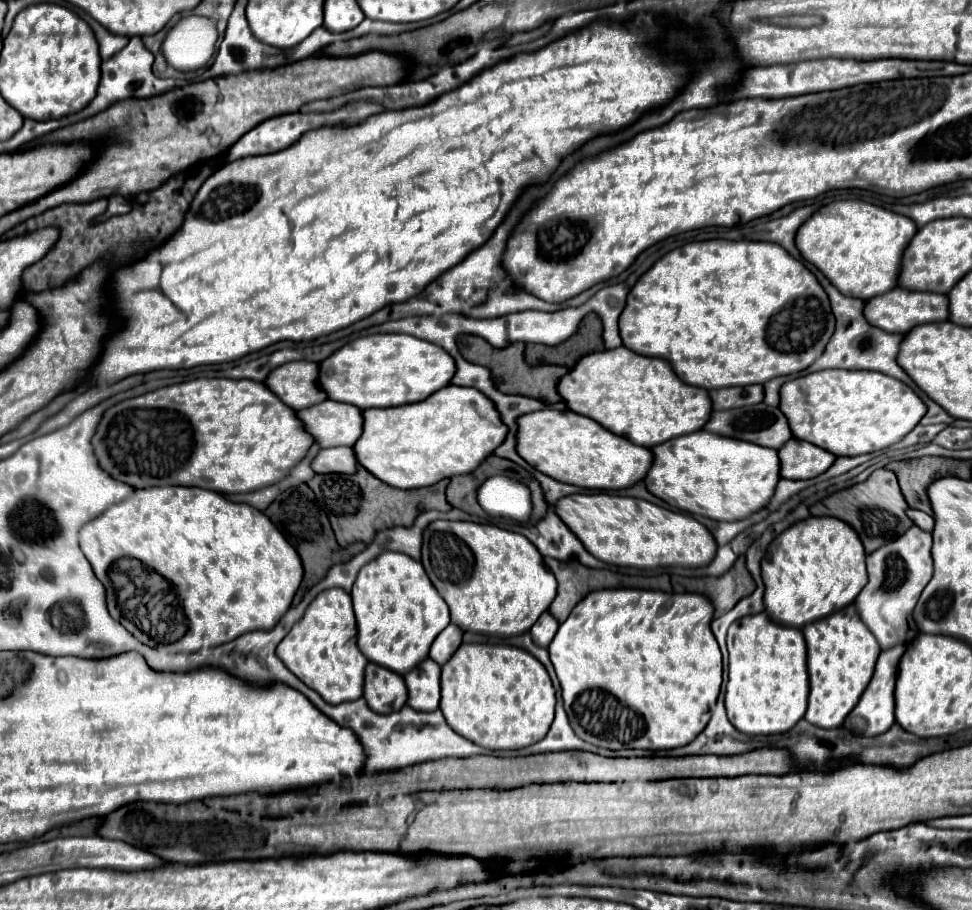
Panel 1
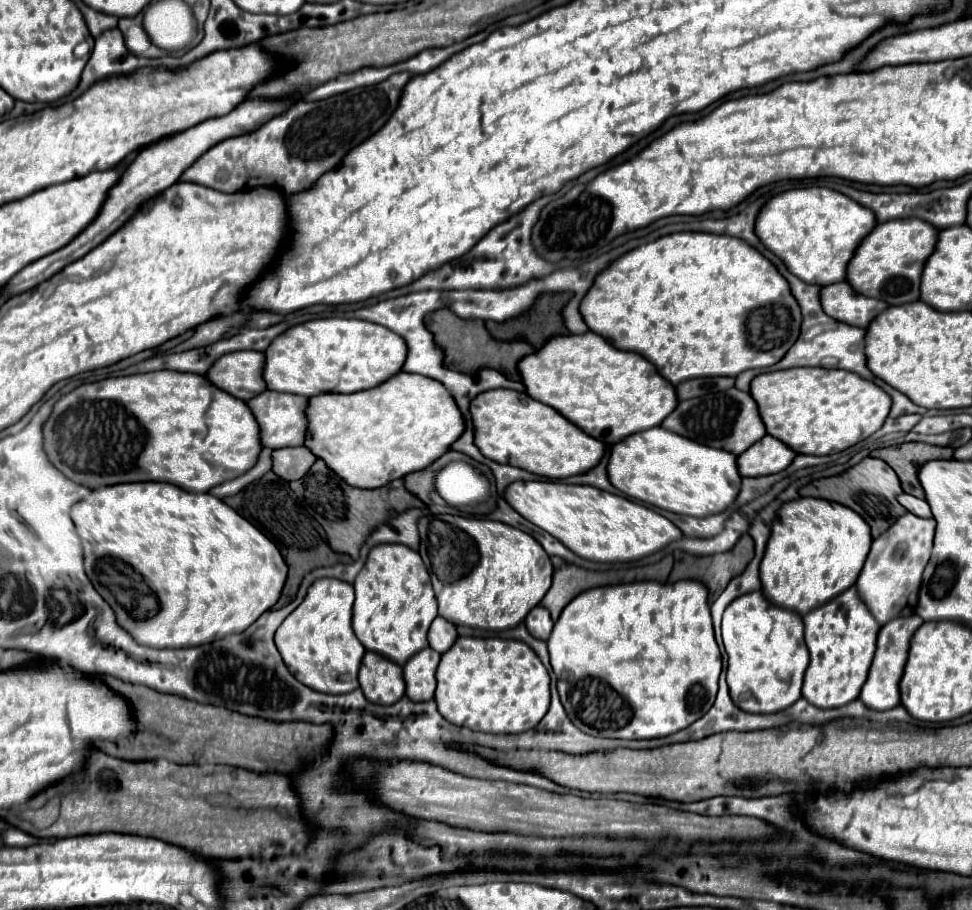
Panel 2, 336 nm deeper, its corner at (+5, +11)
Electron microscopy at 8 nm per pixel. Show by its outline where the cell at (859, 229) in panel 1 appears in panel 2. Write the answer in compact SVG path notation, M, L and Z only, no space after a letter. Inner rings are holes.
M795 188L779 192L765 202L755 220L755 234L761 244L781 258L791 274L807 284L827 286L845 280L847 262L857 242L875 226L875 214L855 200L831 188Z

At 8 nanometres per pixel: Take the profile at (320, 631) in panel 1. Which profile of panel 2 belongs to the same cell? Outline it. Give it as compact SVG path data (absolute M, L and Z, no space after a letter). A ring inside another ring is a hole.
M335 578L315 580L307 590L305 600L277 628L275 644L285 666L299 682L317 692L345 694L359 688L357 670L365 648L351 628L353 600L355 594L351 584Z

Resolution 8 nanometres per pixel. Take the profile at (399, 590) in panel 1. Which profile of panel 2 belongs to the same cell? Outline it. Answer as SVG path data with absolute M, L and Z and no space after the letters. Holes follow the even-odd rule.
M403 544L373 546L355 580L357 604L353 604L353 630L365 650L377 652L403 666L413 654L429 646L427 630L437 616L437 600L419 552Z

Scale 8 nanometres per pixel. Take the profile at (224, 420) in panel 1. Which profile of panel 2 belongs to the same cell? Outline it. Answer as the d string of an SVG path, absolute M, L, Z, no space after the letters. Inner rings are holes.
M159 370L159 372L147 372L147 374L131 374L131 376L117 376L117 378L105 378L101 382L91 382L91 384L81 384L73 388L69 394L61 396L53 412L49 414L47 422L43 424L43 438L45 438L45 454L49 462L61 470L67 478L73 482L87 486L87 488L99 488L99 486L111 486L111 484L121 484L121 482L167 482L175 484L183 490L189 492L209 492L213 486L233 480L241 474L245 474L249 468L255 466L257 456L261 452L259 446L259 426L255 418L251 416L251 410L245 406L243 400L237 400L223 390L211 386L211 382L199 374L189 374L189 372L173 372L173 370Z

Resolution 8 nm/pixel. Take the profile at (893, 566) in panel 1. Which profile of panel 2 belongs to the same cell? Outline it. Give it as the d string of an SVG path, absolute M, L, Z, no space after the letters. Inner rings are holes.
M905 514L887 532L873 540L871 552L857 578L855 588L881 626L893 618L911 616L915 612L921 574L933 548L933 534L935 534L933 518L927 520L915 514Z

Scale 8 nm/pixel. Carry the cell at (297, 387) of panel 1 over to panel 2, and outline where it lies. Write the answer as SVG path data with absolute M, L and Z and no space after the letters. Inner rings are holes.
M231 352L213 364L205 378L213 386L219 386L219 390L225 390L239 400L249 400L265 390L261 378L263 360L263 352Z

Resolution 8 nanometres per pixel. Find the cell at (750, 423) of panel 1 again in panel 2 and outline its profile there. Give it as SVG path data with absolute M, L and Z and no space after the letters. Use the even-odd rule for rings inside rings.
M729 388L723 392L705 394L691 400L681 400L677 408L661 422L661 426L669 432L675 432L679 436L691 438L699 444L727 450L735 456L745 452L751 444L761 440L765 436L763 422L759 418L759 410L751 394L741 392L737 388Z

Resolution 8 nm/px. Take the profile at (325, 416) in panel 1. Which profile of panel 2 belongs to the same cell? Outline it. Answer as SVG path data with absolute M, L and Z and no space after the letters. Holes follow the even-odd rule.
M263 390L255 398L245 402L249 410L253 412L257 424L259 424L259 438L261 446L277 450L285 446L301 446L307 430L307 418L305 418L305 408L307 408L307 398L305 396L295 396L295 394L283 394L283 392L269 392Z

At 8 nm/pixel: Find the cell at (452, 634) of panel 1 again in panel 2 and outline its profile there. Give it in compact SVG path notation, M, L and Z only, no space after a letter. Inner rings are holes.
M437 616L437 618L433 620L433 624L431 624L431 628L429 628L427 640L429 640L429 646L431 646L435 652L443 654L443 652L447 652L447 650L455 644L455 640L457 640L457 630L455 630L455 626L453 626L451 622L447 622L445 618Z

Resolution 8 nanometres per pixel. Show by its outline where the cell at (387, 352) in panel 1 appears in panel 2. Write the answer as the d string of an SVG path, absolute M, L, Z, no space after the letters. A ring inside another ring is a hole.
M319 318L297 324L267 346L263 380L269 390L317 396L325 392L359 392L397 374L407 358L403 338L385 326L357 318Z

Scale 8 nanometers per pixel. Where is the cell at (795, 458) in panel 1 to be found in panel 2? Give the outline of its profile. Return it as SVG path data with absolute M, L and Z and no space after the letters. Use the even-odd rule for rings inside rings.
M763 436L759 442L737 456L737 466L741 476L757 478L785 470L793 458L795 454L789 446L783 446L783 442L771 436Z

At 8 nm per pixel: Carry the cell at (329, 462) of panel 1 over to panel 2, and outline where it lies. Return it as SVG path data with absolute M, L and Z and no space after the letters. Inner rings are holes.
M297 446L297 448L279 448L279 450L273 450L271 454L273 458L273 472L291 482L291 480L299 480L307 474L307 470L311 468L311 464L317 460L307 448L303 446Z

